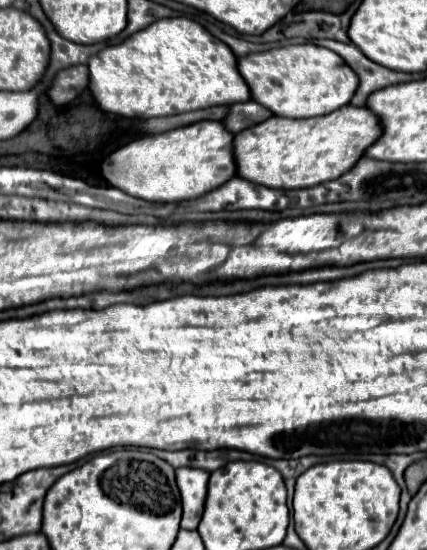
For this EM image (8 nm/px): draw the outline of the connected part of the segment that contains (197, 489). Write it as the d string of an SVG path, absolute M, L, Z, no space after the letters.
M178 468L176 470L176 482L182 496L182 528L196 530L204 512L204 500L208 490L208 478L210 472L206 470L194 470L194 468Z

